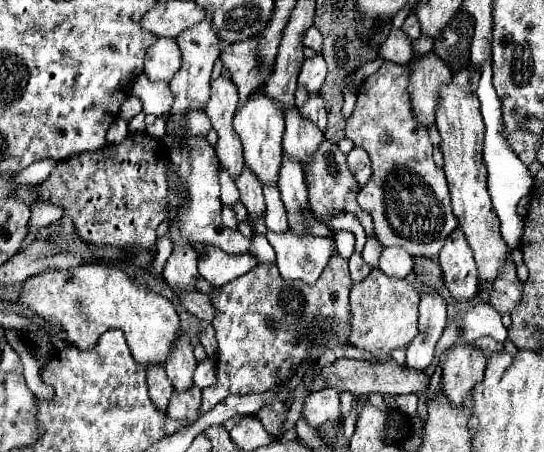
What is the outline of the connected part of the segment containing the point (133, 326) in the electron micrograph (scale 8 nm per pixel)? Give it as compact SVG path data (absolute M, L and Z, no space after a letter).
M82 264L70 270L50 270L26 280L20 304L34 310L50 324L62 326L70 342L82 350L94 348L104 330L120 328L136 362L144 366L164 364L180 336L180 318L164 296L136 286L126 272L106 264Z

